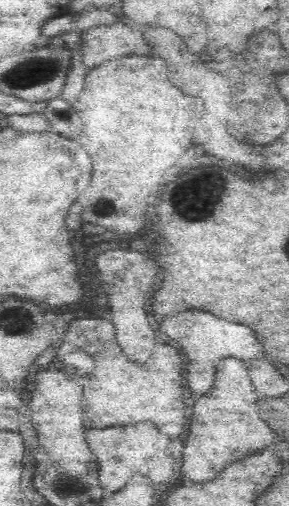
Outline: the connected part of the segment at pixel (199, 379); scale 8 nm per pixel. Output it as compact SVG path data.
M182 312L182 314L176 314L176 316L168 316L160 326L162 326L164 334L168 334L170 338L176 340L176 344L180 344L180 346L177 346L180 352L184 348L184 354L188 356L186 358L188 360L186 362L188 376L186 376L185 382L188 384L188 388L196 394L210 392L210 386L214 384L216 366L222 358L254 360L264 352L256 334L248 326L236 324L236 322L226 322L222 318L216 318L214 314Z

